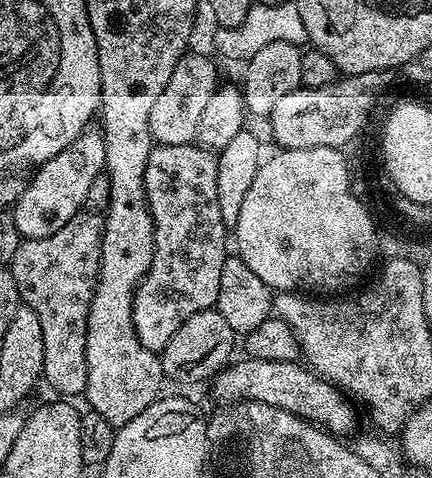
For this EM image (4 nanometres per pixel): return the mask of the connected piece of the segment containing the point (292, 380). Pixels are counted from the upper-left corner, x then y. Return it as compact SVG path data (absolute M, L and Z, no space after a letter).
M249 356L243 359L243 362L235 361L214 375L212 387L218 404L230 404L235 400L272 404L272 408L284 408L284 412L292 412L335 436L355 433L354 425L358 422L359 414L355 403L337 386L321 378L301 361L256 360Z

